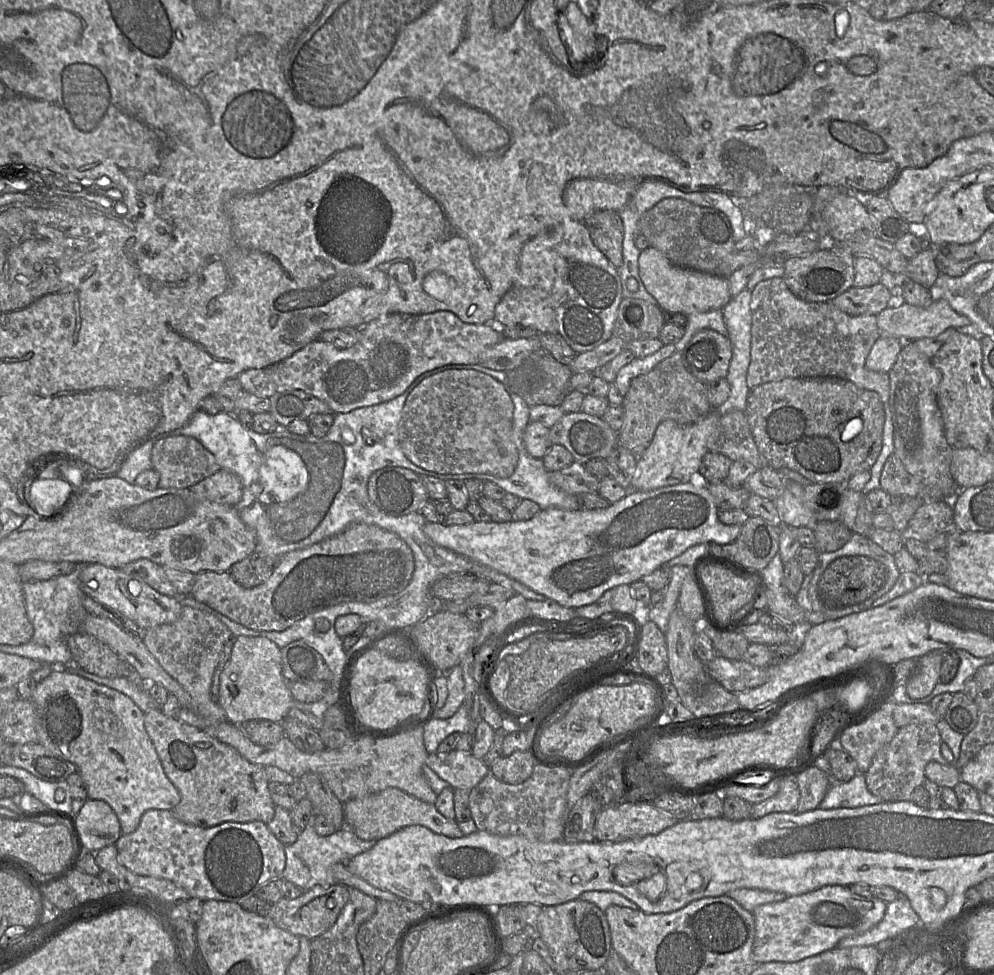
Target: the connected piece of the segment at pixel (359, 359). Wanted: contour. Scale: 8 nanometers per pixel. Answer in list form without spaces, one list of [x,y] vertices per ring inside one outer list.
[[[451,311],[419,315],[392,313],[361,327],[358,341],[348,349],[339,349],[317,339],[278,363],[245,370],[237,379],[244,391],[261,398],[288,390],[303,390],[324,401],[332,414],[348,413],[394,399],[418,376],[439,366],[480,365],[481,354],[503,338],[502,333],[490,326],[465,323]]]

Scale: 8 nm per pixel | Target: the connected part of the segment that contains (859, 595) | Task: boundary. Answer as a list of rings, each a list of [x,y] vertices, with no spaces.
[[[843,556],[832,561],[818,582],[818,596],[829,609],[840,609],[861,603],[877,592],[887,579],[887,569],[868,556]]]

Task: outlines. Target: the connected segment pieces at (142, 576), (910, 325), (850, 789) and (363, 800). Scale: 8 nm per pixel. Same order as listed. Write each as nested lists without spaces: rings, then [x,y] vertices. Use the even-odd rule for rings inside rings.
[[[144,558],[138,559],[136,561],[125,564],[120,569],[132,578],[135,578],[139,581],[145,581],[149,586],[151,586],[153,589],[155,589],[157,592],[163,595],[171,597],[178,596],[180,598],[180,596],[177,594],[176,589],[173,587],[171,582],[166,577],[163,567],[152,562],[151,560]]]
[[[935,298],[926,307],[913,306],[901,300],[895,300],[876,317],[880,336],[898,338],[904,342],[933,338],[948,328],[961,328],[971,323],[966,316],[953,310],[949,303],[942,298]]]
[[[857,773],[849,782],[833,782],[818,808],[822,810],[836,808],[857,808],[884,802],[867,788],[865,776]]]
[[[386,788],[374,794],[351,799],[343,804],[346,827],[362,840],[377,841],[410,825],[421,825],[434,833],[450,838],[464,836],[456,820],[450,820],[443,816],[434,804],[419,800],[399,788]]]

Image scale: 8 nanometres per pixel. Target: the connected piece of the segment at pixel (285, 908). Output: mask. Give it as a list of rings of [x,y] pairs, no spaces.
[[[343,884],[330,887],[315,885],[293,900],[282,898],[272,905],[268,916],[279,928],[297,936],[314,939],[333,926],[349,898],[350,888]]]

